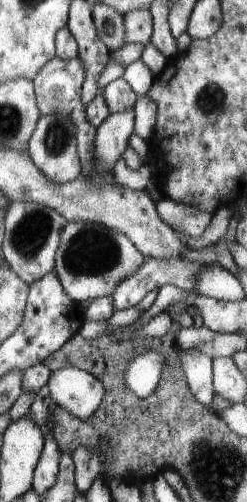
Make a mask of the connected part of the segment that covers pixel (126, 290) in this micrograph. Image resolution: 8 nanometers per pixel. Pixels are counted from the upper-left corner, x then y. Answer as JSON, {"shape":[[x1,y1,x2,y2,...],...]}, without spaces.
{"shape":[[189,257,155,259,146,258,145,263,130,278,124,279,110,295,112,297,112,308,114,312,134,308,152,289,163,286,175,286,191,291,196,278,196,273,205,266,218,266,217,264,207,265,191,261]]}

